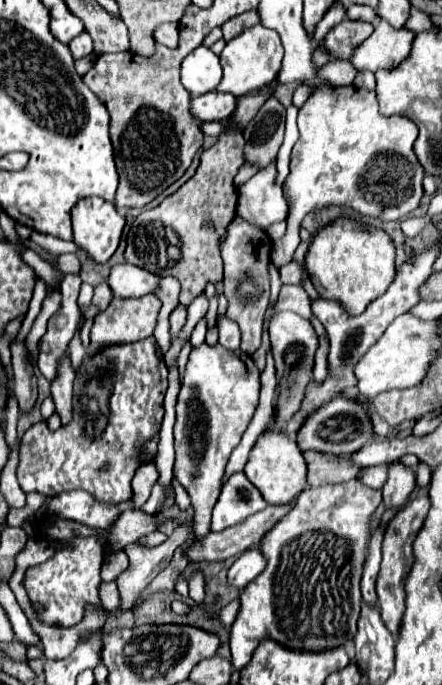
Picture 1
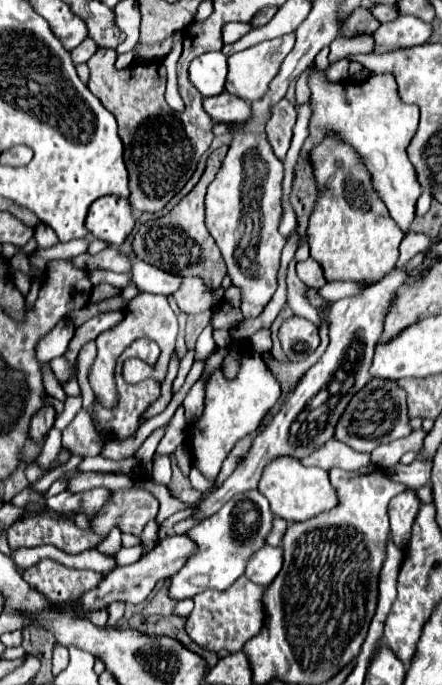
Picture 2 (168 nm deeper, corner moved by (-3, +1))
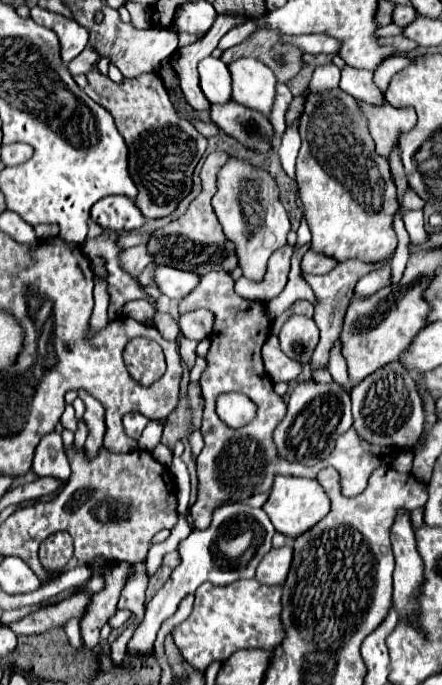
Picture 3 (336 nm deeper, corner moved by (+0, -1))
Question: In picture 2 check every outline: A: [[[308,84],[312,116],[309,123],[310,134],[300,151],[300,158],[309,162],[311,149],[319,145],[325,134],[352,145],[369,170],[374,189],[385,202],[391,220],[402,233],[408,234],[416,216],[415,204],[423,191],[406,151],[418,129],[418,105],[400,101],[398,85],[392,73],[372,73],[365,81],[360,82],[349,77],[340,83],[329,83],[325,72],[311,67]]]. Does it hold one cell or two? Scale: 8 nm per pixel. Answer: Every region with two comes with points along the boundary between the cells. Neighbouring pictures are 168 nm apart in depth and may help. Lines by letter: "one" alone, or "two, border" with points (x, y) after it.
A: one

